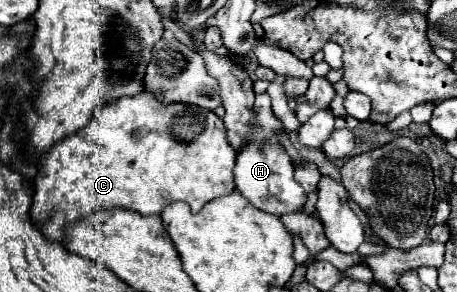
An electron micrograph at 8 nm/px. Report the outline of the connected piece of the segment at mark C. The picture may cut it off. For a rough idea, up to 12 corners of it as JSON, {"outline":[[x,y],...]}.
{"outline":[[148,91],[42,157],[50,241],[98,209],[202,209],[234,191],[214,111]]}

